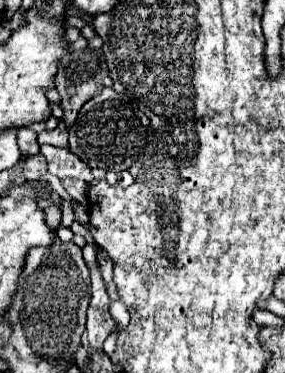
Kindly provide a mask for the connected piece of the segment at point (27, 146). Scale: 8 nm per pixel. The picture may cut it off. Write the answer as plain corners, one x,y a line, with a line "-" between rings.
21,128
21,132
19,132
19,148
21,148
23,156
31,156
31,154
39,152
40,145
37,138
37,132
33,132
31,128

